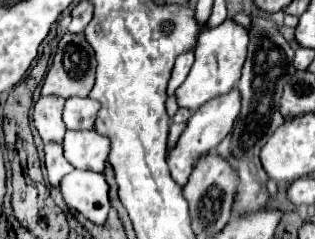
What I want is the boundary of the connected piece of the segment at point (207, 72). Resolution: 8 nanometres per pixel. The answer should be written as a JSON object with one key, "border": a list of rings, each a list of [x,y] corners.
{"border":[[[226,18],[220,26],[210,28],[204,34],[200,34],[198,46],[194,52],[194,56],[196,56],[194,66],[192,66],[188,78],[184,80],[184,84],[176,90],[178,106],[194,112],[208,100],[228,94],[240,78],[240,70],[246,60],[246,46],[248,46],[248,30],[230,18]]]}

